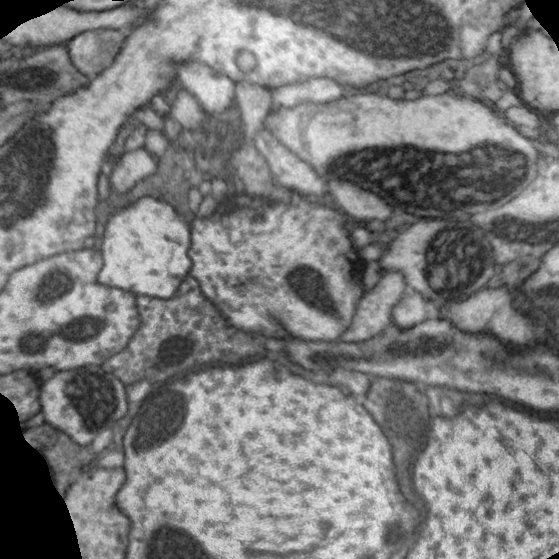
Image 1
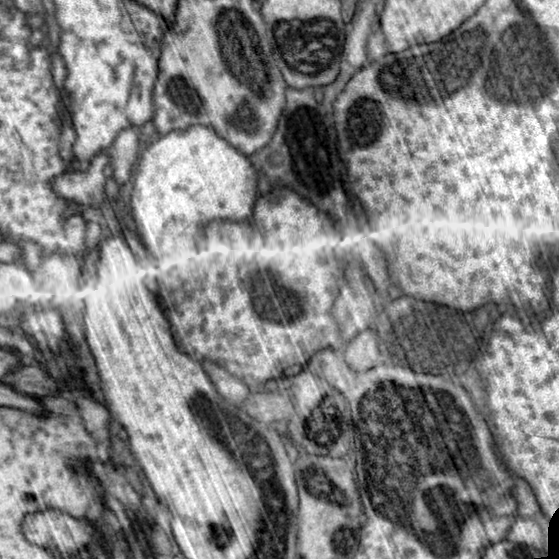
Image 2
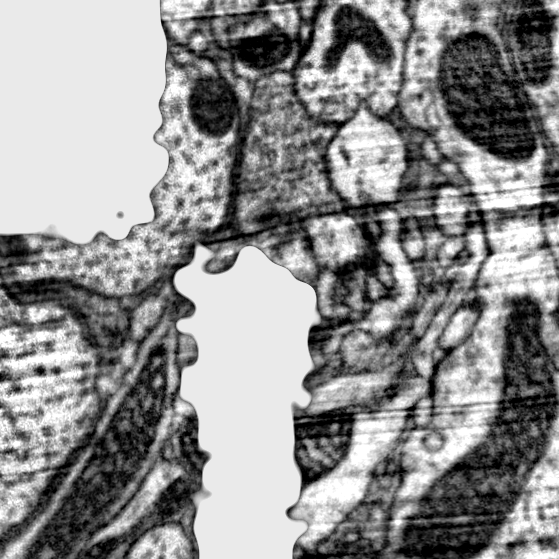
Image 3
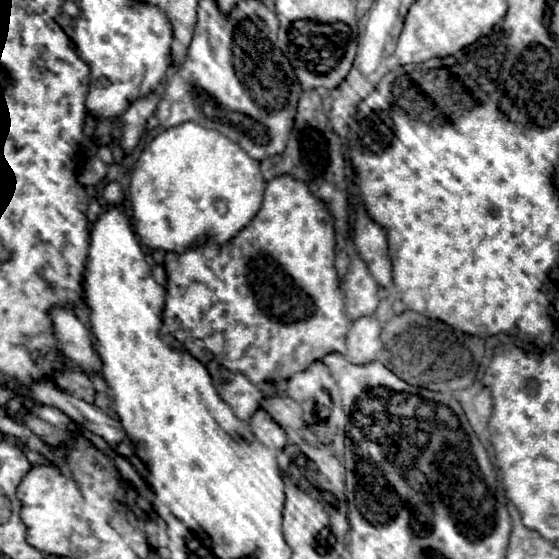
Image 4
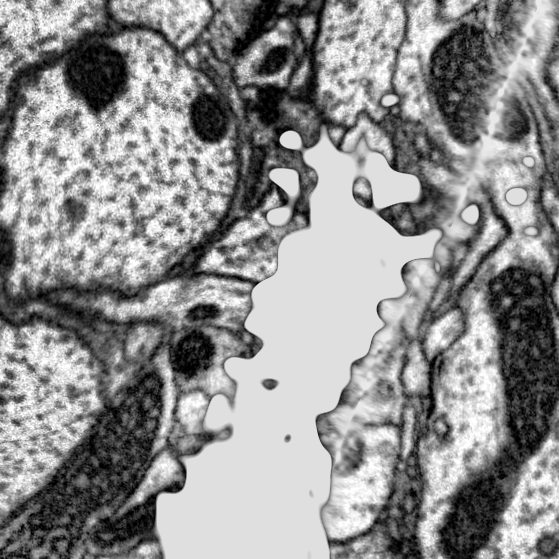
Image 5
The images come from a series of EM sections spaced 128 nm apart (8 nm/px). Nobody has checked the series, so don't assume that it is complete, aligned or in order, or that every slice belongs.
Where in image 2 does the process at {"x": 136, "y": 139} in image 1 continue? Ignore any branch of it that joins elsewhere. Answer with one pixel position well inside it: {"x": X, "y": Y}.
{"x": 85, "y": 188}

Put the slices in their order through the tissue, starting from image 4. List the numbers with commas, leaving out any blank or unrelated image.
4, 2, 1, 3, 5

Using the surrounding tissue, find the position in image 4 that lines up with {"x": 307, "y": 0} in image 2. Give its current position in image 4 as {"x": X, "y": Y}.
{"x": 324, "y": 3}

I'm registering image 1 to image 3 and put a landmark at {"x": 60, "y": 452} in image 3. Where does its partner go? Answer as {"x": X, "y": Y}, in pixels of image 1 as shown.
{"x": 507, "y": 414}

